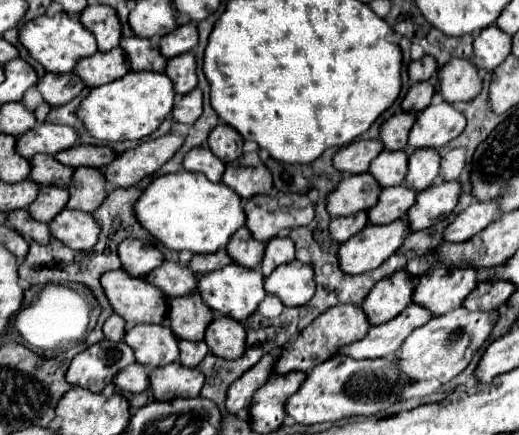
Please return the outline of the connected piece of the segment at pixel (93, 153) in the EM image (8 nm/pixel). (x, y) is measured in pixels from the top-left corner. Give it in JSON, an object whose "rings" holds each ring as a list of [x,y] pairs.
{"rings":[[[74,145],[74,147],[66,149],[66,151],[56,153],[54,157],[60,163],[70,165],[70,167],[86,165],[86,167],[102,169],[116,157],[116,153],[106,145]]]}

